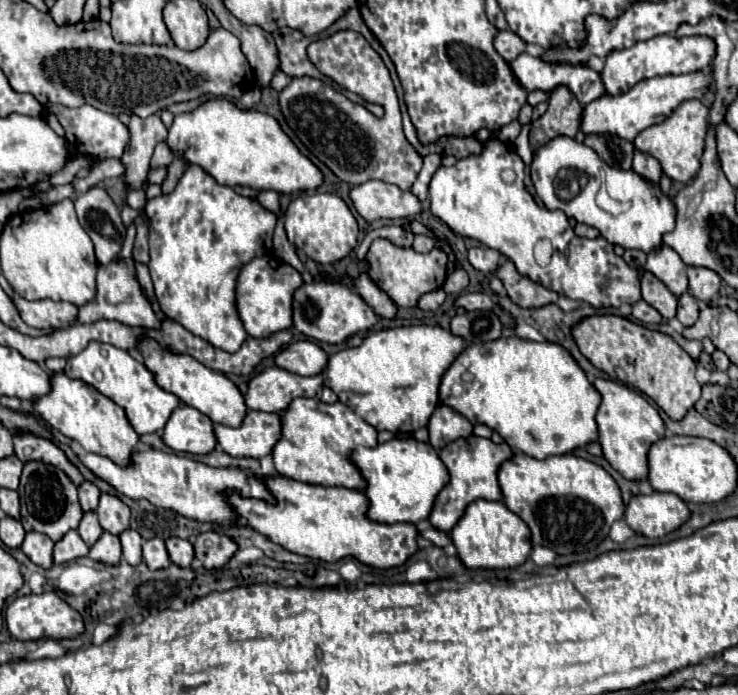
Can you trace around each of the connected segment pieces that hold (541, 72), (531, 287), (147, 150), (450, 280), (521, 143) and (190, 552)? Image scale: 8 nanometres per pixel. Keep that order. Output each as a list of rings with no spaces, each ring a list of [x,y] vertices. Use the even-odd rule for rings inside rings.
[[[522,54],[522,56],[518,56],[516,60],[510,62],[510,68],[512,68],[514,78],[520,82],[520,86],[522,86],[526,92],[532,92],[532,90],[554,92],[558,86],[566,86],[566,88],[578,98],[580,104],[588,104],[588,102],[592,102],[592,100],[596,100],[598,96],[604,94],[602,80],[600,80],[598,72],[594,72],[594,70],[588,68],[588,66],[550,64],[550,62],[544,62],[542,58],[534,58],[534,56],[530,56],[530,54]]]
[[[506,260],[506,262],[500,264],[500,268],[496,270],[496,276],[502,280],[502,284],[504,284],[510,300],[516,302],[522,308],[546,306],[546,304],[556,302],[560,298],[558,292],[548,290],[542,284],[532,282],[528,276],[522,276],[510,260]]]
[[[156,114],[148,118],[132,116],[128,130],[130,130],[130,140],[120,158],[126,168],[122,180],[130,190],[142,190],[150,168],[154,146],[166,140],[166,126]]]
[[[456,268],[444,282],[444,290],[450,294],[460,294],[468,286],[468,272],[464,268]]]
[[[524,126],[522,132],[520,132],[520,136],[518,136],[516,142],[514,142],[514,150],[516,150],[516,154],[522,158],[522,162],[524,162],[526,166],[530,166],[530,162],[532,162],[532,148],[530,148],[530,144],[528,144],[528,128],[530,128],[530,126]]]
[[[170,538],[170,540],[166,540],[166,548],[170,554],[170,560],[180,568],[188,568],[190,562],[194,560],[194,548],[188,540]]]

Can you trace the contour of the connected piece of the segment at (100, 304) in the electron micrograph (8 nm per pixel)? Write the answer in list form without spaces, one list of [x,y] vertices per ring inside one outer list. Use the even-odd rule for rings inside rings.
[[[128,238],[124,242],[122,252],[114,262],[98,268],[96,298],[78,308],[78,322],[94,322],[100,318],[118,320],[126,326],[144,326],[144,328],[154,328],[154,330],[160,328],[160,320],[156,314],[152,314],[152,306],[142,296],[140,284],[136,280],[136,272],[134,272],[134,264],[132,264],[132,238]]]

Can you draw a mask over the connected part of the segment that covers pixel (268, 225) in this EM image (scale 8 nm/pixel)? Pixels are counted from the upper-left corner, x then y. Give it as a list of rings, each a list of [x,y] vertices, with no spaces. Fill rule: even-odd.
[[[190,164],[178,180],[174,192],[152,198],[146,202],[148,230],[150,230],[150,276],[154,282],[154,294],[160,310],[174,322],[182,324],[194,336],[210,342],[212,346],[236,352],[246,340],[238,312],[234,312],[234,276],[238,276],[242,264],[256,256],[272,252],[272,234],[276,226],[276,214],[266,210],[258,200],[236,194],[230,186],[220,186],[206,170]]]

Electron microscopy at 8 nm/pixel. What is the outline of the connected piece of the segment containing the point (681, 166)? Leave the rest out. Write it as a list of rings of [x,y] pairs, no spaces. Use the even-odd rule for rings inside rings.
[[[684,100],[664,122],[648,126],[634,138],[634,148],[642,154],[654,156],[662,172],[676,182],[688,182],[698,172],[704,138],[706,138],[706,118],[708,118],[708,106],[700,100]]]

